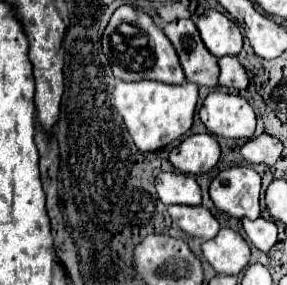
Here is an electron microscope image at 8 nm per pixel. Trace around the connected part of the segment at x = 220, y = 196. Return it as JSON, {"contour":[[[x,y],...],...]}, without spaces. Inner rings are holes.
{"contour":[[[232,166],[222,170],[210,182],[210,198],[220,212],[234,218],[258,218],[260,174],[250,166]]]}

